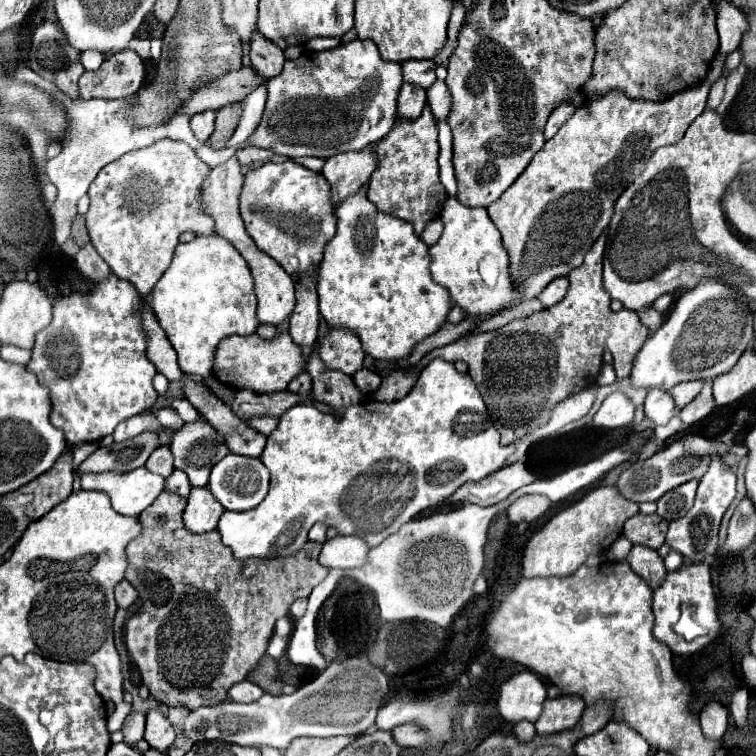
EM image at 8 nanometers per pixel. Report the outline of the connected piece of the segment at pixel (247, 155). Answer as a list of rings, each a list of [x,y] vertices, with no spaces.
[[[248,146],[248,148],[240,148],[240,150],[236,152],[236,158],[240,160],[242,166],[268,162],[268,160],[272,160],[272,156],[274,156],[272,150],[262,150],[262,148],[252,148],[252,146]]]

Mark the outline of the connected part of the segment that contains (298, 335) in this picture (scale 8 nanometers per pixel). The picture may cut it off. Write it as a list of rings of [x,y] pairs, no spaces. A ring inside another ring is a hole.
[[[300,276],[296,284],[296,308],[290,316],[290,336],[296,344],[300,344],[306,362],[318,338],[318,324],[320,312],[318,312],[316,282],[308,276]]]

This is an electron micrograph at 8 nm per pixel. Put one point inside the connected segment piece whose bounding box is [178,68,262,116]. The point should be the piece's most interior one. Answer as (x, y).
(232, 87)

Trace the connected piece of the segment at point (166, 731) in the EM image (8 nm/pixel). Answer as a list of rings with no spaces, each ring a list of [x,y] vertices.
[[[158,708],[150,710],[146,718],[146,732],[144,732],[144,740],[150,744],[150,748],[158,752],[166,752],[174,742],[174,738],[176,734],[168,718]]]

